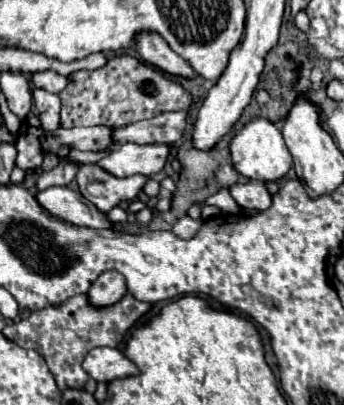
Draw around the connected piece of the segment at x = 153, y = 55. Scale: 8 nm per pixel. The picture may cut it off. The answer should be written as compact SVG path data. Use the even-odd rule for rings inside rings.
M140 33L136 37L136 49L144 63L148 63L164 73L184 77L184 79L198 77L196 71L178 53L174 53L168 47L168 43L156 33Z

